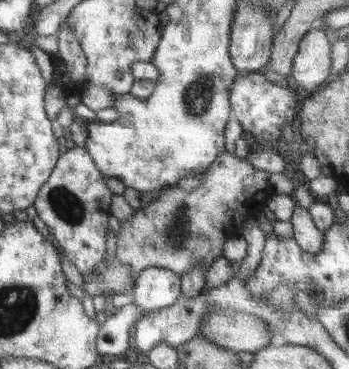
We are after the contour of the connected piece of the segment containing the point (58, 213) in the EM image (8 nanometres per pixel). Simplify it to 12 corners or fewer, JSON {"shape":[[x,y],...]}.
{"shape":[[80,146],[60,155],[37,215],[83,276],[106,259],[112,191]]}

